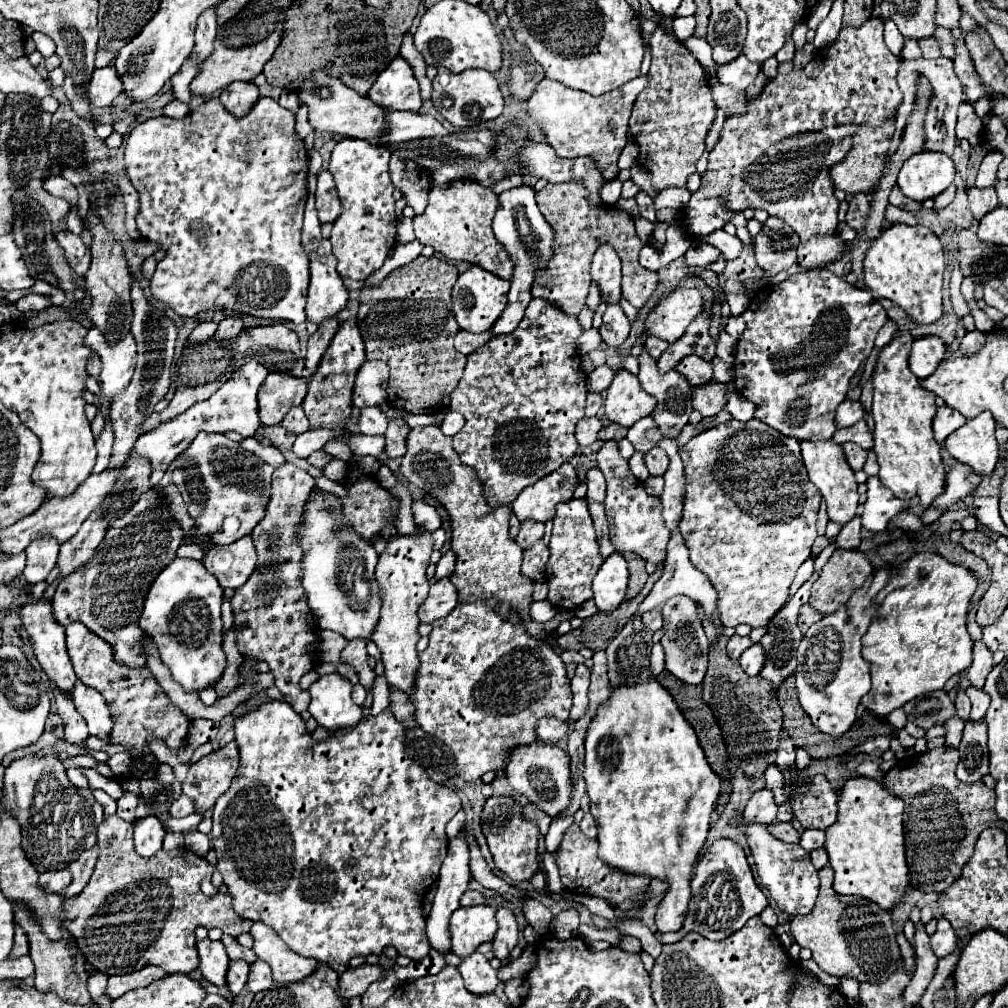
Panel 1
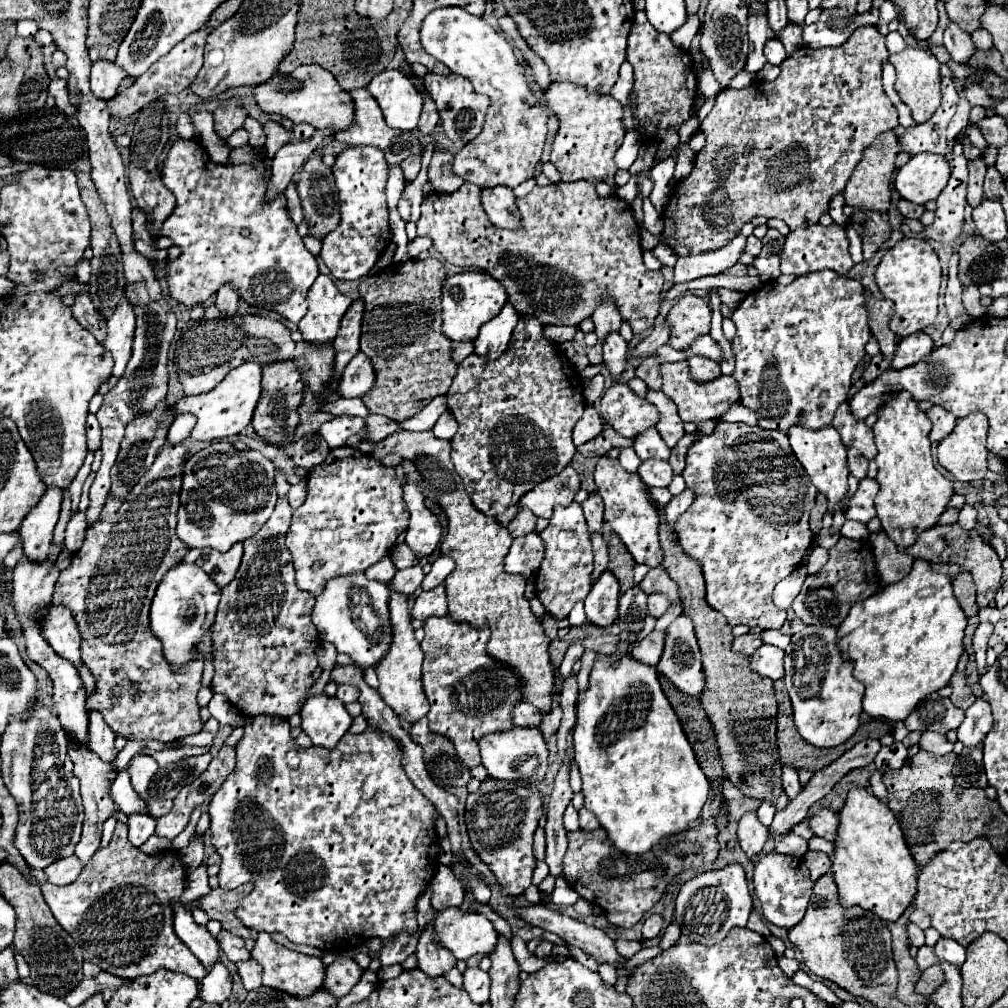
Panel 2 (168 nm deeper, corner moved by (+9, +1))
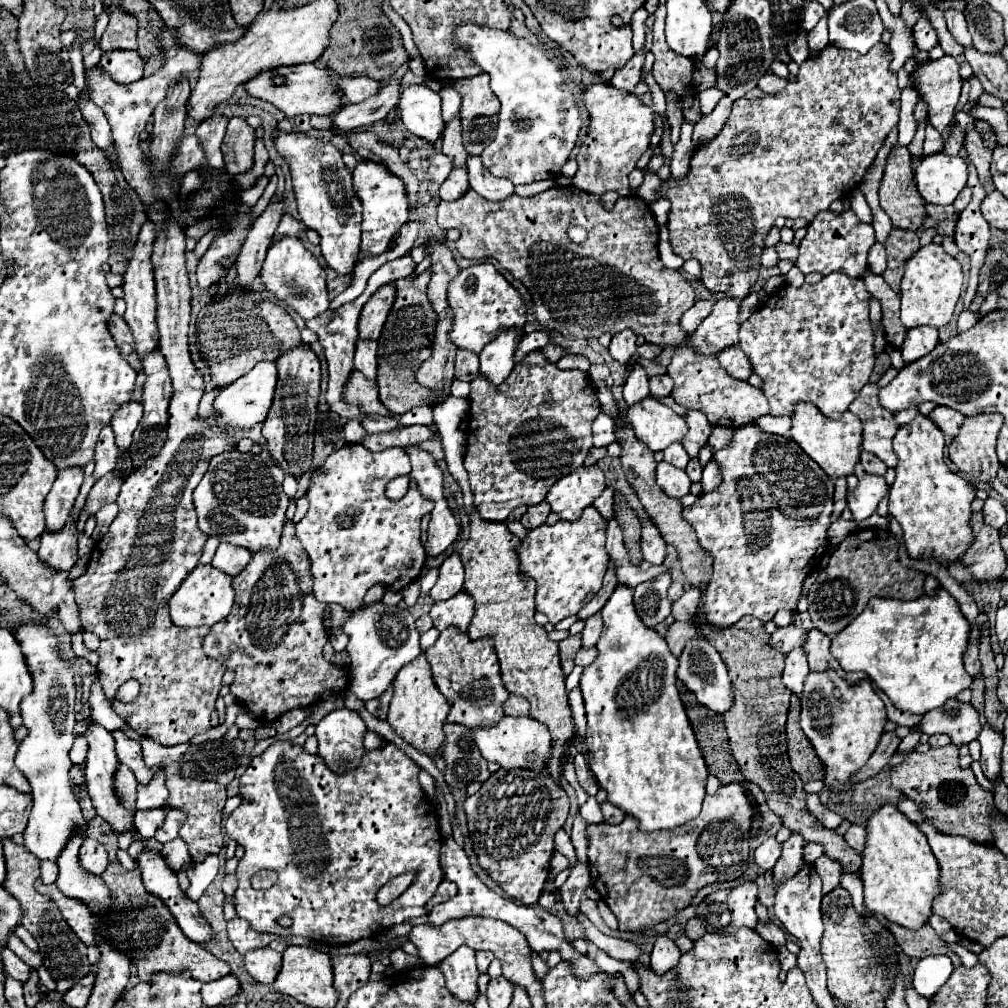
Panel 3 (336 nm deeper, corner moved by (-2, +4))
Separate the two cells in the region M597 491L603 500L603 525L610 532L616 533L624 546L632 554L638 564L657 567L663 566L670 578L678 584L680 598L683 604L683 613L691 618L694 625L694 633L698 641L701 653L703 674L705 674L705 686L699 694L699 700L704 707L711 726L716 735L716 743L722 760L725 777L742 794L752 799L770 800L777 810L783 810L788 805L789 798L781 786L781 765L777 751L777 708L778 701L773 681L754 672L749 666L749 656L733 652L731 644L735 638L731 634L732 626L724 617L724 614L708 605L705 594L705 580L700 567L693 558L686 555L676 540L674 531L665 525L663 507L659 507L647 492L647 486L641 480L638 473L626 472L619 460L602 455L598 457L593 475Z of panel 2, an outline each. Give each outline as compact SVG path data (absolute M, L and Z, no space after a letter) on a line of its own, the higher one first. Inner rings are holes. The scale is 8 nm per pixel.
M602 455L598 457L593 475L597 491L603 500L603 525L616 533L638 564L657 567L664 561L660 542L660 509L647 492L647 486L638 473L626 472L619 460Z
M663 507L659 509L659 536L664 551L661 566L678 584L683 613L691 618L694 625L705 674L705 686L699 700L711 720L725 777L745 796L759 801L770 800L777 810L783 810L789 798L781 786L782 763L777 751L778 701L773 681L750 668L749 656L732 651L731 644L735 638L731 634L732 626L724 614L708 605L700 563L681 550L674 531L665 525Z

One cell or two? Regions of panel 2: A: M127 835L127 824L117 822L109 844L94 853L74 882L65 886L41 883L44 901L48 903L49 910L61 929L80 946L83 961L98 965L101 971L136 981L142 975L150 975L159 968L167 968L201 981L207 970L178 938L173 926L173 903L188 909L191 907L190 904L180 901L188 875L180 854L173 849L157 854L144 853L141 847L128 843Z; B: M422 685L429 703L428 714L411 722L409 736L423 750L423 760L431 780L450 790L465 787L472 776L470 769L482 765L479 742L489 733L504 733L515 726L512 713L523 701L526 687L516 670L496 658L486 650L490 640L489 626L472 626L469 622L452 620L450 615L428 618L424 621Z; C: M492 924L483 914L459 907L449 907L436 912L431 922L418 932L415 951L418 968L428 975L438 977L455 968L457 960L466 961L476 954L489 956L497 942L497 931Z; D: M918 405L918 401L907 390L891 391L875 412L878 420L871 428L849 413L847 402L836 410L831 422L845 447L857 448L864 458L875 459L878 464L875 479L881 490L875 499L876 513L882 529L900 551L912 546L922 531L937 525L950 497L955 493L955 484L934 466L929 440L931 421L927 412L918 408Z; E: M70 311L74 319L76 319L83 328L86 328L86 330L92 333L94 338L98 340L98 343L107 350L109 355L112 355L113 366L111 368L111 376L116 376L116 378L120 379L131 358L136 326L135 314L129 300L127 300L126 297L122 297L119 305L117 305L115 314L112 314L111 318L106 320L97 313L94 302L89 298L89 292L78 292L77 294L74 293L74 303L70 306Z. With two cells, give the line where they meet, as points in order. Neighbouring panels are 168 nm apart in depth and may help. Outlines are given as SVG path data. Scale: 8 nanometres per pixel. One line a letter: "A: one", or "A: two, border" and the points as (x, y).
A: one
B: two, border (426, 717), (427, 727), (434, 733), (446, 737), (452, 743), (459, 759), (469, 769)
C: two, border (434, 918), (434, 936), (451, 953), (456, 961)
D: two, border (871, 428), (876, 448), (875, 458)
E: two, border (106, 320), (104, 339), (98, 342)

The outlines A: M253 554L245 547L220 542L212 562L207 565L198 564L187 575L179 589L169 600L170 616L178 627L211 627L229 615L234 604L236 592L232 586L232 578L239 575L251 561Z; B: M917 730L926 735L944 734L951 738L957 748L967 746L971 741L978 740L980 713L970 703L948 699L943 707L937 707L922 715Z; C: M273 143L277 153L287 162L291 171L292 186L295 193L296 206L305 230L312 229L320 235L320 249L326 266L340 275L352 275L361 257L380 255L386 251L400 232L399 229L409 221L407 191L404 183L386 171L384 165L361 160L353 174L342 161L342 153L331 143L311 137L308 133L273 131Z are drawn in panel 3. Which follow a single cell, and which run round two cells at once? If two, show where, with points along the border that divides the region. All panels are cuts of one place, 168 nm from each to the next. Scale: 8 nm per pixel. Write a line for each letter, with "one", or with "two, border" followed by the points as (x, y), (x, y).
A: two, border (209, 564), (221, 570), (232, 577)
B: one
C: two, border (352, 174), (352, 191), (361, 206), (361, 238), (359, 243), (359, 254), (361, 256)

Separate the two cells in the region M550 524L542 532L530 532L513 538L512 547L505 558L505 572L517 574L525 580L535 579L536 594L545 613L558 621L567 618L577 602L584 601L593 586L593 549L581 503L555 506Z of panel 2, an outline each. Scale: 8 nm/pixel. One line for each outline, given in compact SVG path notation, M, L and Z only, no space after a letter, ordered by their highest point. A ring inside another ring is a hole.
M581 503L555 506L550 524L540 532L544 540L545 558L540 564L536 578L536 594L545 613L558 621L567 618L577 602L584 601L593 586L593 549Z
M538 532L513 538L512 547L505 558L505 572L520 575L525 580L535 579L544 558L544 540Z

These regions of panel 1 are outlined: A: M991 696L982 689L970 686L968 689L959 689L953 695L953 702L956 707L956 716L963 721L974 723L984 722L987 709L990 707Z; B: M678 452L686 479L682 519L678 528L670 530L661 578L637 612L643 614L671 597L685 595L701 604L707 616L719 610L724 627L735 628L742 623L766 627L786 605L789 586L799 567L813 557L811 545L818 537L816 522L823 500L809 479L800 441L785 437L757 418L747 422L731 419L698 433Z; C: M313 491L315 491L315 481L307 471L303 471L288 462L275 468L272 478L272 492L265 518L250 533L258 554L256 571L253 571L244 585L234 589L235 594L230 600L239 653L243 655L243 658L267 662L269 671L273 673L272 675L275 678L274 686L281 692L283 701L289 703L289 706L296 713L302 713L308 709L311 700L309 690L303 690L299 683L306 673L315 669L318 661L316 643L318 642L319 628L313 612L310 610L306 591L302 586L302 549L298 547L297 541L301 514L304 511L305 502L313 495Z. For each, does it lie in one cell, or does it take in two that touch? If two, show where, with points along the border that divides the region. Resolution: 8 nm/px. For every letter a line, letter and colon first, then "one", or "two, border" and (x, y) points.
A: two, border (966, 690), (965, 693), (971, 706), (968, 719)
B: two, border (678, 527), (688, 548), (690, 561), (705, 575), (717, 593), (716, 609)
C: one

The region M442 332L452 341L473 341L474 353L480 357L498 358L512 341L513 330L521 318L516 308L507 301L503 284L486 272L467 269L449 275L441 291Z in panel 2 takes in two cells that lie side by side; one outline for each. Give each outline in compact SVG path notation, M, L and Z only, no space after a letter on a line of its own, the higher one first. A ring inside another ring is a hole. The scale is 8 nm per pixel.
M467 269L458 274L448 274L441 291L442 332L452 341L473 341L481 326L495 318L506 302L507 295L503 284L486 272Z
M507 301L495 318L481 326L477 338L473 340L474 353L480 354L480 357L500 357L507 351L512 341L513 330L520 318L516 308Z

